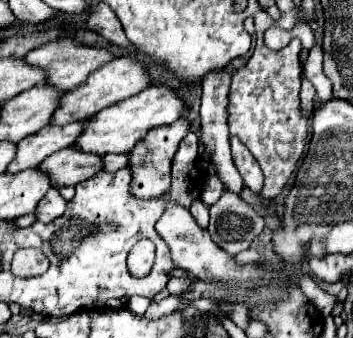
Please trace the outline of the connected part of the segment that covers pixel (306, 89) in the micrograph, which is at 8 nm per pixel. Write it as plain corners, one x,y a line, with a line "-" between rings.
304,73
301,75
301,91
300,91
300,99
301,99
301,111
304,116
309,117
309,113
313,112
313,100
316,94
316,90
310,81
305,77

